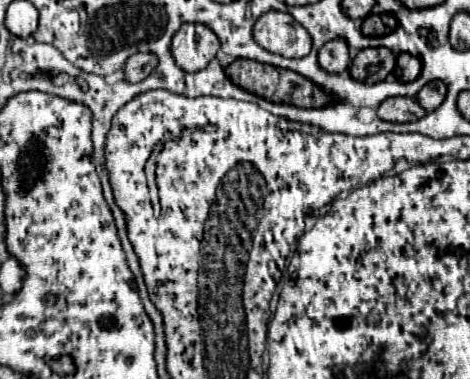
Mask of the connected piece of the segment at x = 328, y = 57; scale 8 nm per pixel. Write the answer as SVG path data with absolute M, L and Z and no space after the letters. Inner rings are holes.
M343 38L329 40L321 50L319 50L319 66L327 72L341 74L349 70L351 66L351 56L349 56L349 46Z

